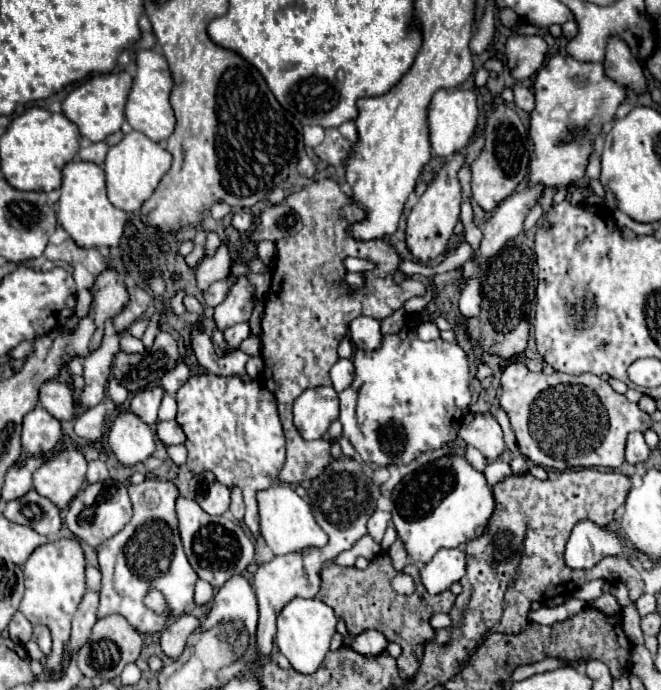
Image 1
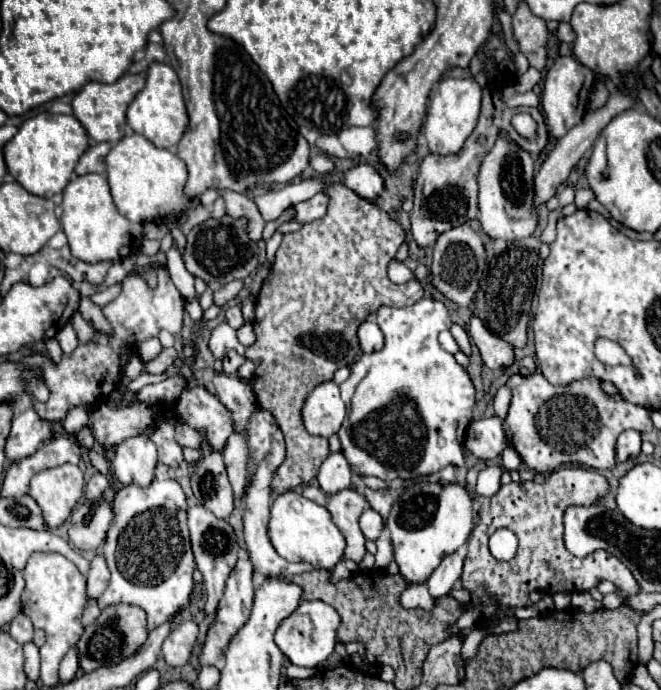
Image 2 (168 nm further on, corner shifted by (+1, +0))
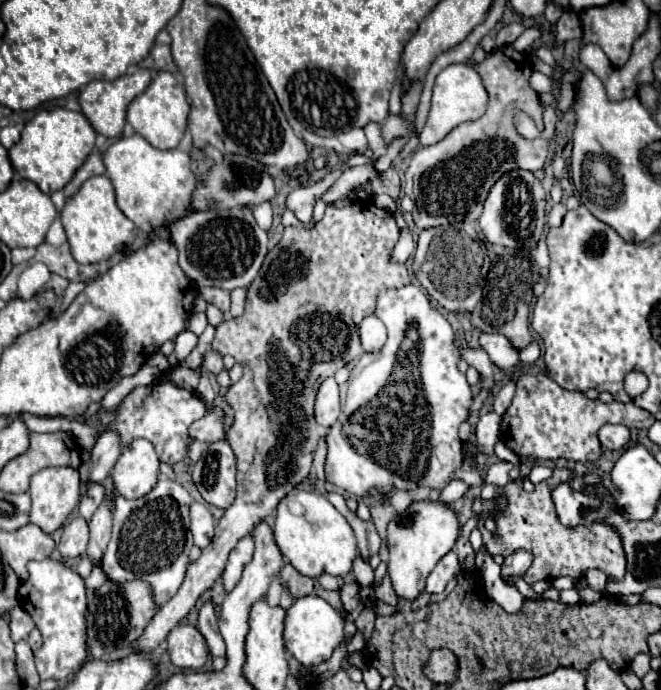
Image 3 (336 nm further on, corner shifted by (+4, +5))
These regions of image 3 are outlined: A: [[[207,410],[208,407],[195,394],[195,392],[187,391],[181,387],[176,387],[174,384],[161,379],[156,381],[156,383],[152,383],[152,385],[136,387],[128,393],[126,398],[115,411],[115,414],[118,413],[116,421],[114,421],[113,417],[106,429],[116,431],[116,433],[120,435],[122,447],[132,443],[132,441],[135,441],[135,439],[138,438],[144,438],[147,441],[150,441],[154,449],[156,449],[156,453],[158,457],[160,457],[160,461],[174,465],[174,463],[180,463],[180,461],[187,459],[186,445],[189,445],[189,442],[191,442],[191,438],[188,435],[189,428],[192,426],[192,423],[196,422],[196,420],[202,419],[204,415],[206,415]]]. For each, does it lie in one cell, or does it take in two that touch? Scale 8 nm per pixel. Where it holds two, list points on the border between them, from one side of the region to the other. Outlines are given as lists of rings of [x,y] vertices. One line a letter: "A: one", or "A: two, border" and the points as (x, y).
A: one

